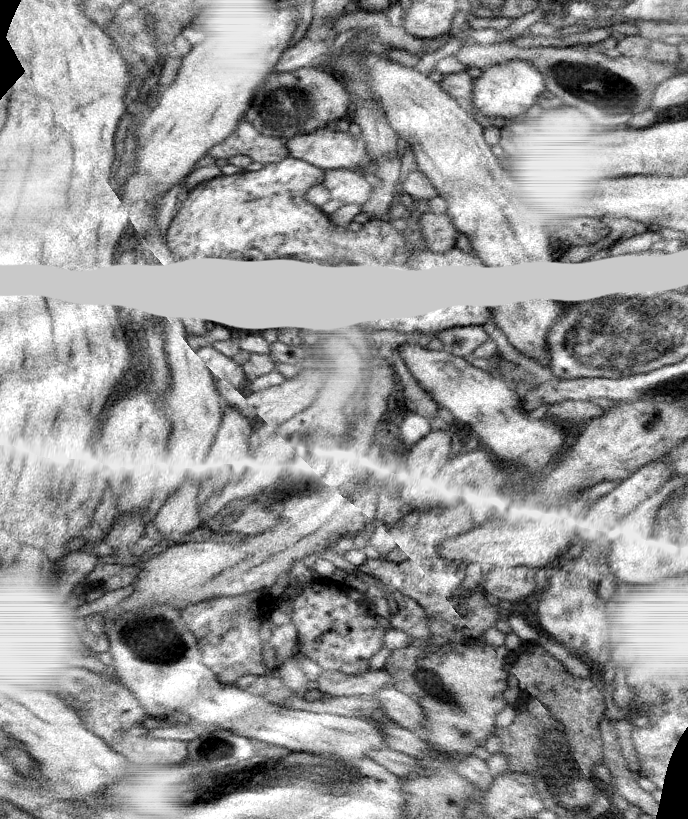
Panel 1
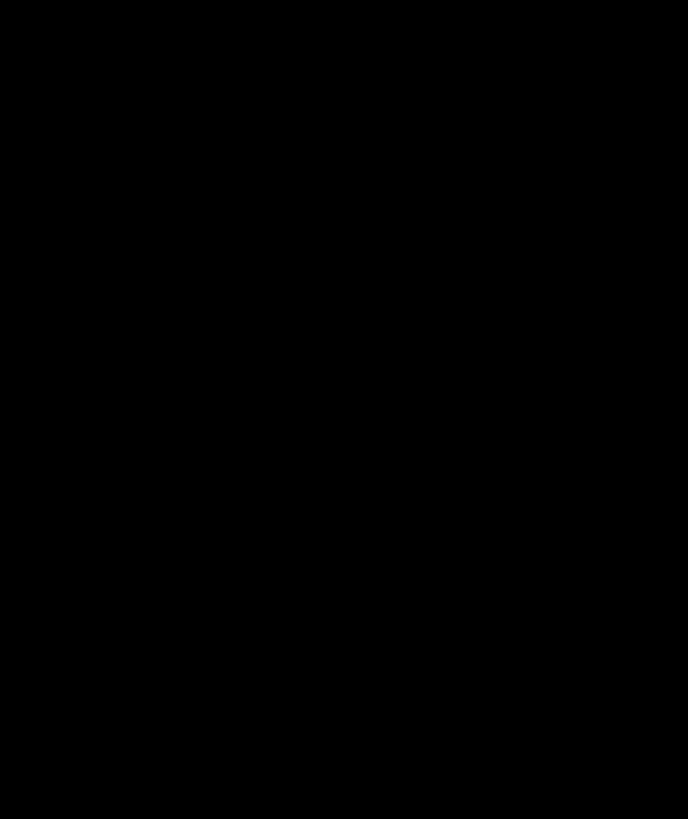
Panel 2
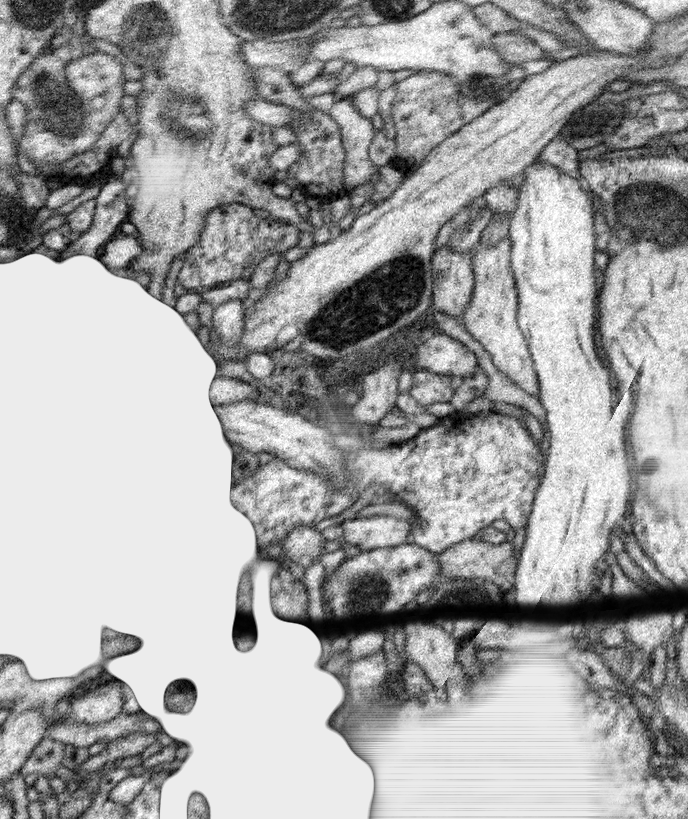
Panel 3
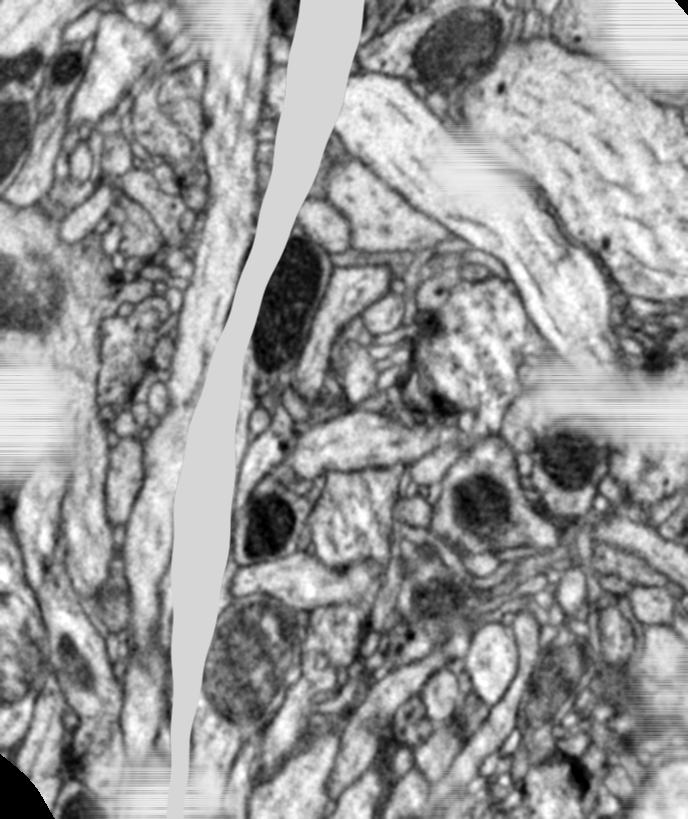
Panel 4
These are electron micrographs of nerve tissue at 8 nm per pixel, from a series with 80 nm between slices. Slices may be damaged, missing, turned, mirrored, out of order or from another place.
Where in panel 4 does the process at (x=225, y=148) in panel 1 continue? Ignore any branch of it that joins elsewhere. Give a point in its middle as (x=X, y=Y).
(x=533, y=413)

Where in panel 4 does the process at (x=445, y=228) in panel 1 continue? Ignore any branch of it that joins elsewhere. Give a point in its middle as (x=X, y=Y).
(x=415, y=511)

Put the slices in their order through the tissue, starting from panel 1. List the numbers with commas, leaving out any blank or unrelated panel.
1, 3, 4

